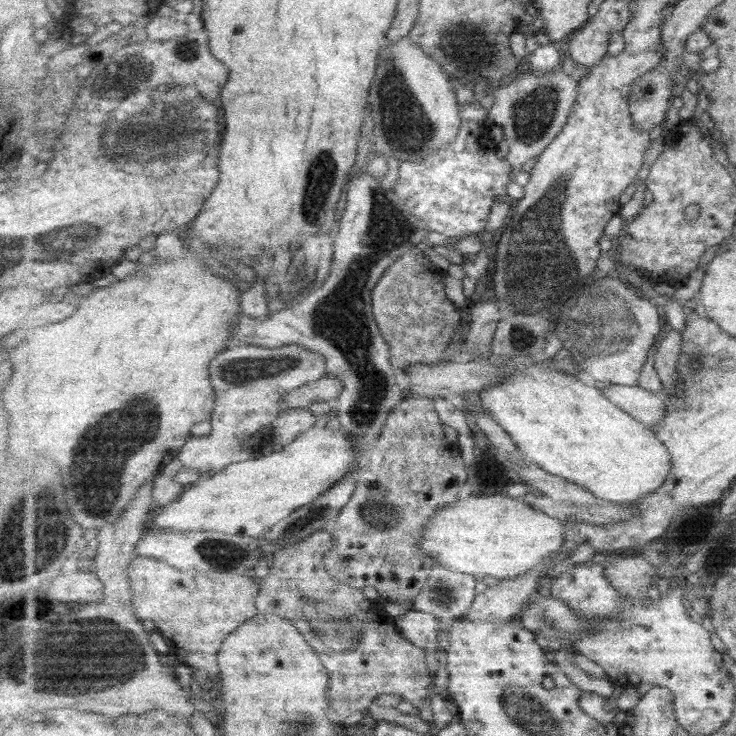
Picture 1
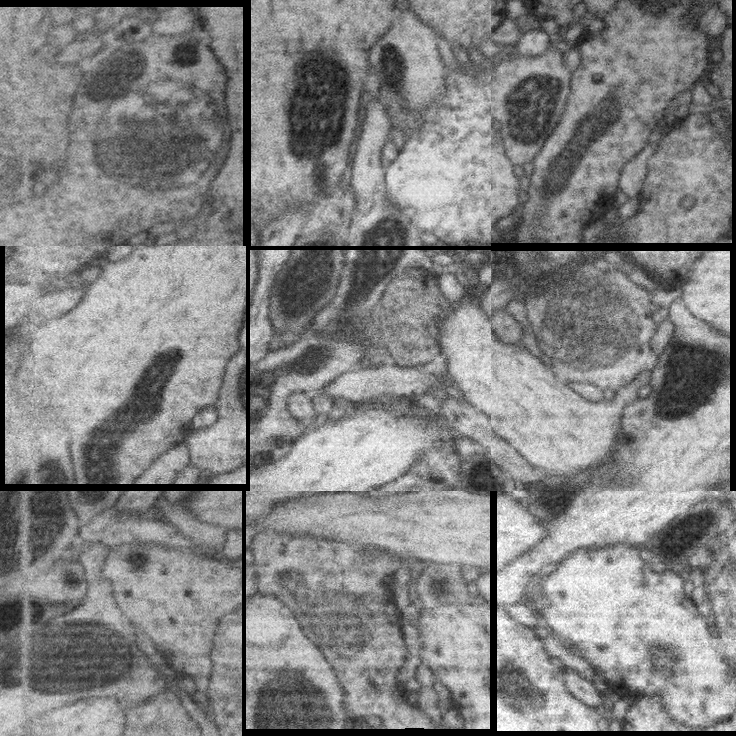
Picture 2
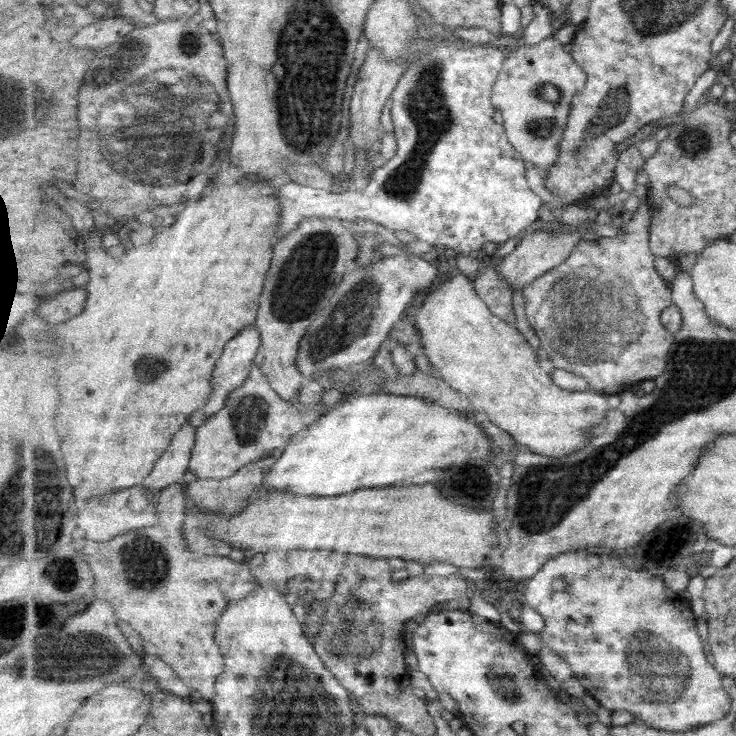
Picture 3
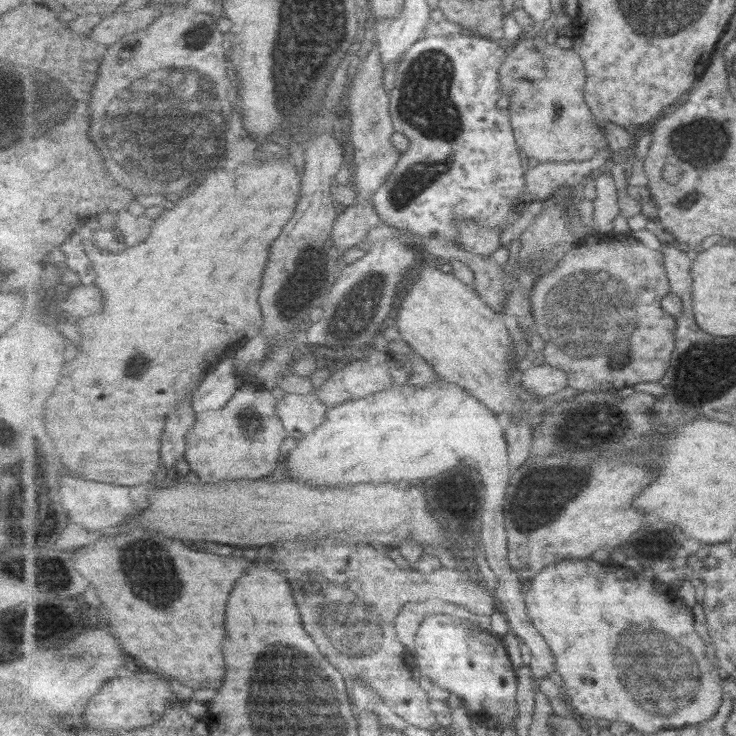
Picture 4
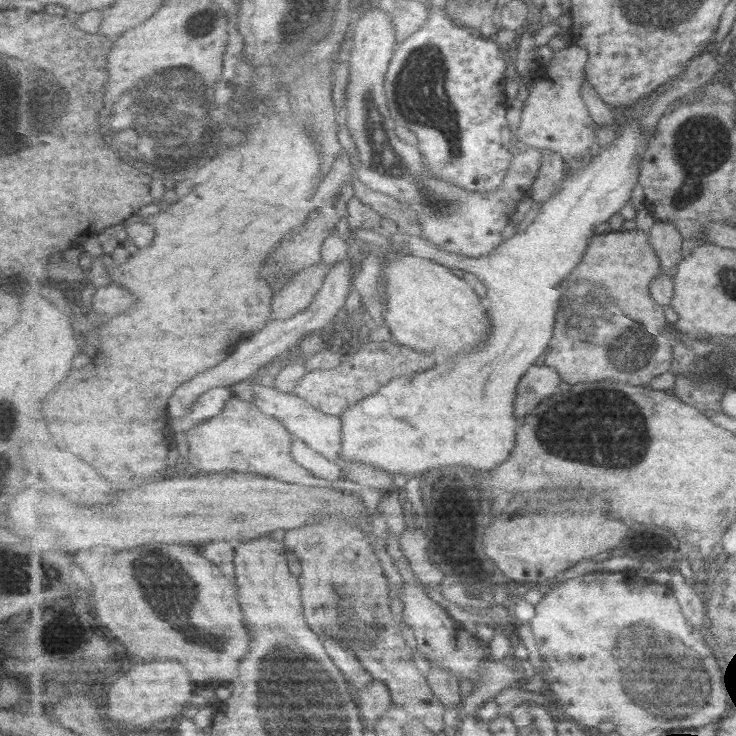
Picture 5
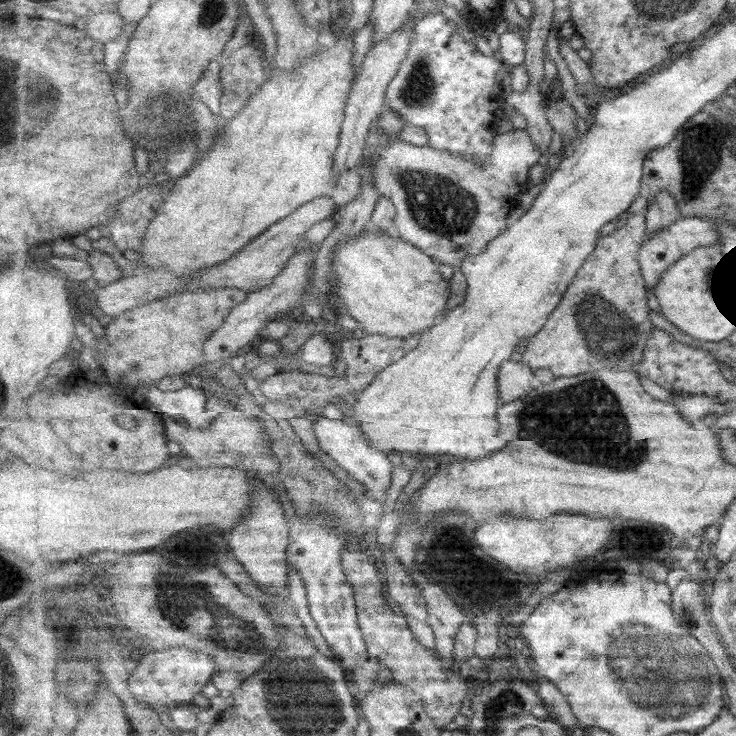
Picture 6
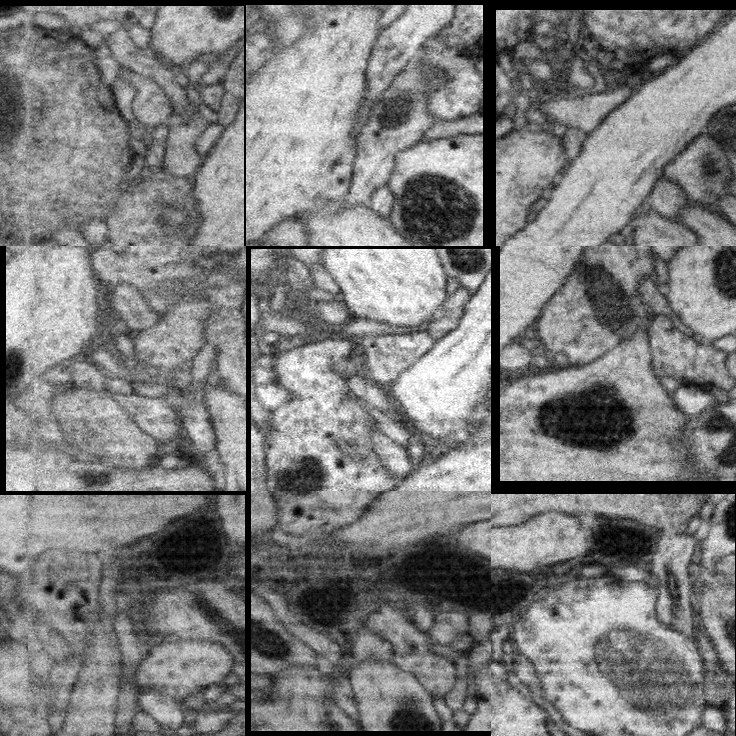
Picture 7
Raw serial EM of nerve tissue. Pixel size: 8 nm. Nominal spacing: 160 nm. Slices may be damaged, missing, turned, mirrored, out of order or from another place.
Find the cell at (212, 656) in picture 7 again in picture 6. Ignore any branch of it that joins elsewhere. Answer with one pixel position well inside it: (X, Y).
(165, 679)

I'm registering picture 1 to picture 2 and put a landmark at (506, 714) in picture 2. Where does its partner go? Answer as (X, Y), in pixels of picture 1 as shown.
(500, 719)

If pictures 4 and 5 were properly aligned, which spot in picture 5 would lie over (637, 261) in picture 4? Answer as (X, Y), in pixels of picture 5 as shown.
(631, 259)

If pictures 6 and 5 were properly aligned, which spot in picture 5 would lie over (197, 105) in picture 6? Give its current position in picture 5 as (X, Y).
(199, 103)

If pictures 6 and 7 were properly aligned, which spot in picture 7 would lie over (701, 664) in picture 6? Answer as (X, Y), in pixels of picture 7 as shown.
(692, 667)

